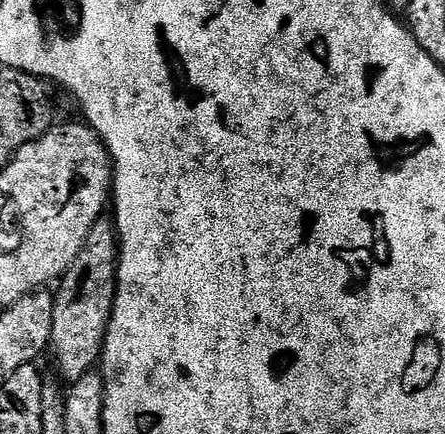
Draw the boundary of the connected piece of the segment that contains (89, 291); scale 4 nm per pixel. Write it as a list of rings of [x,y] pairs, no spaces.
[[[101,216],[90,228],[85,246],[73,266],[63,274],[60,291],[54,294],[54,320],[50,349],[56,357],[60,374],[69,380],[86,376],[101,361],[108,321],[116,299],[116,267],[118,265],[118,235],[113,219]]]

